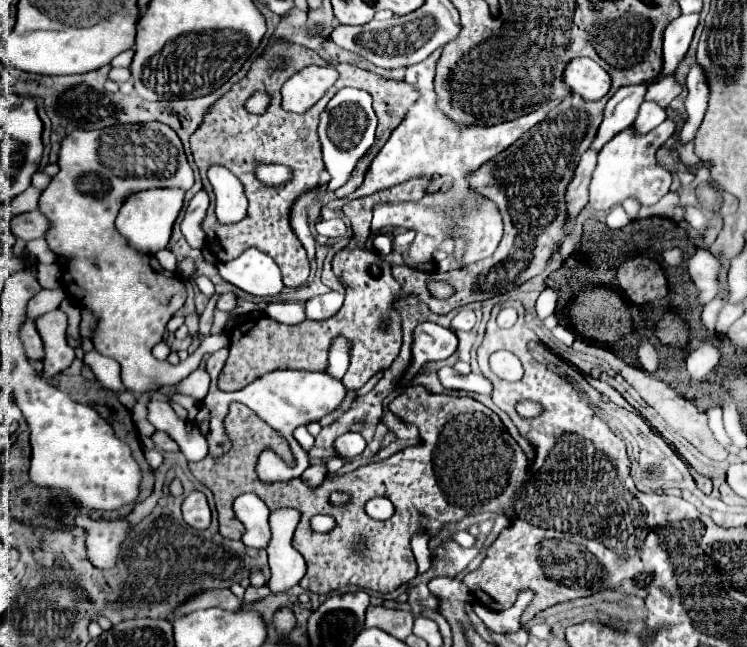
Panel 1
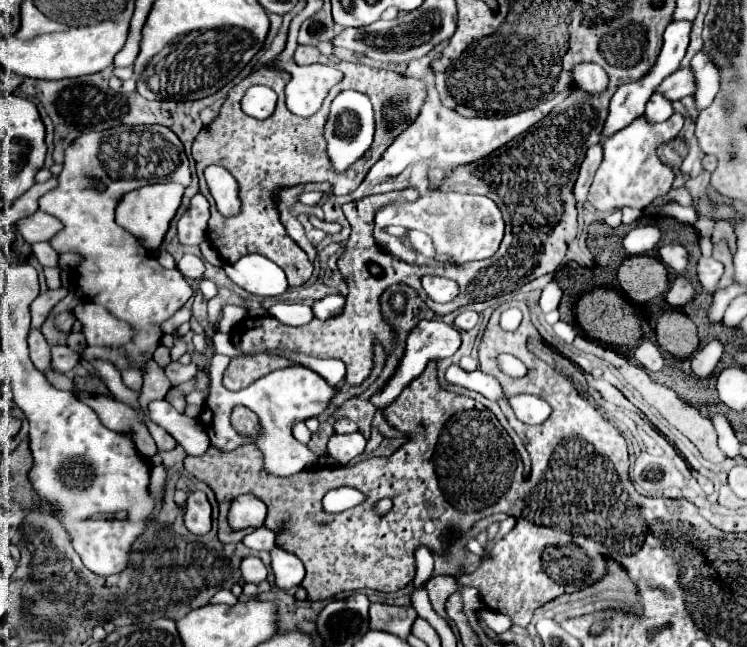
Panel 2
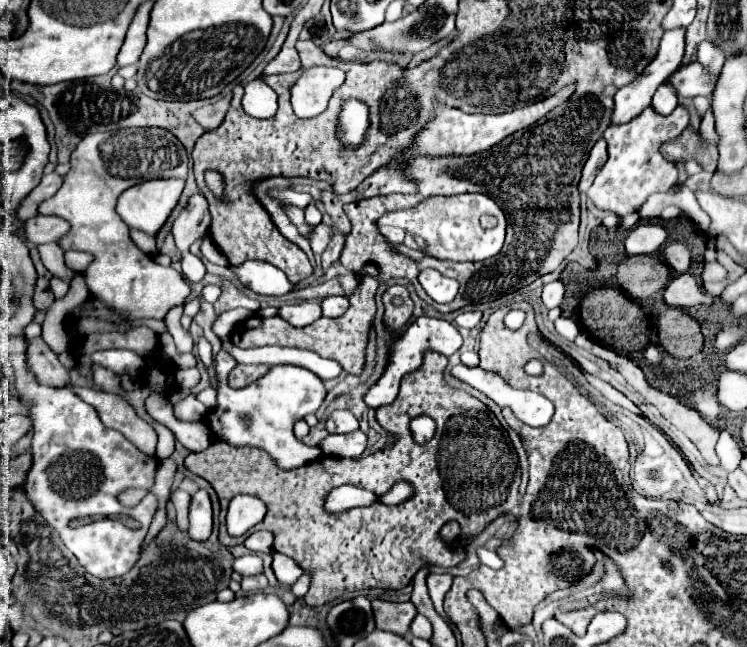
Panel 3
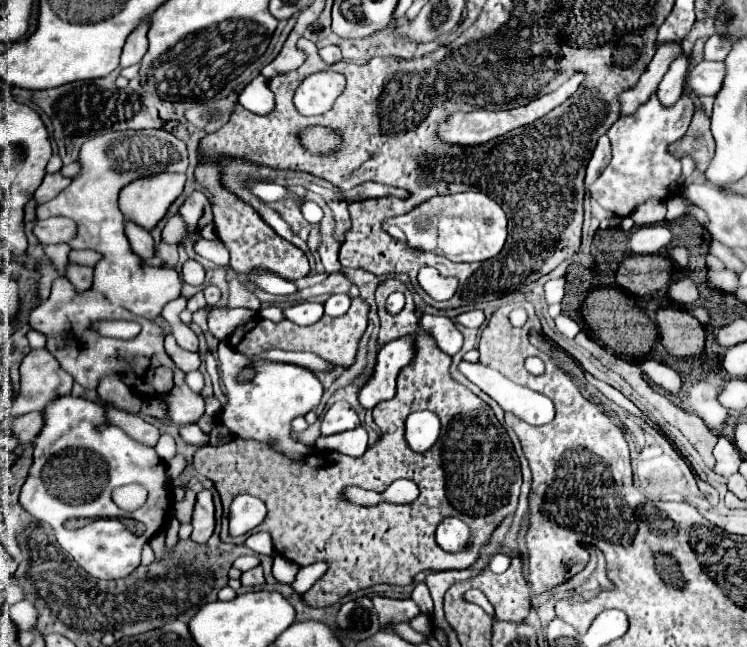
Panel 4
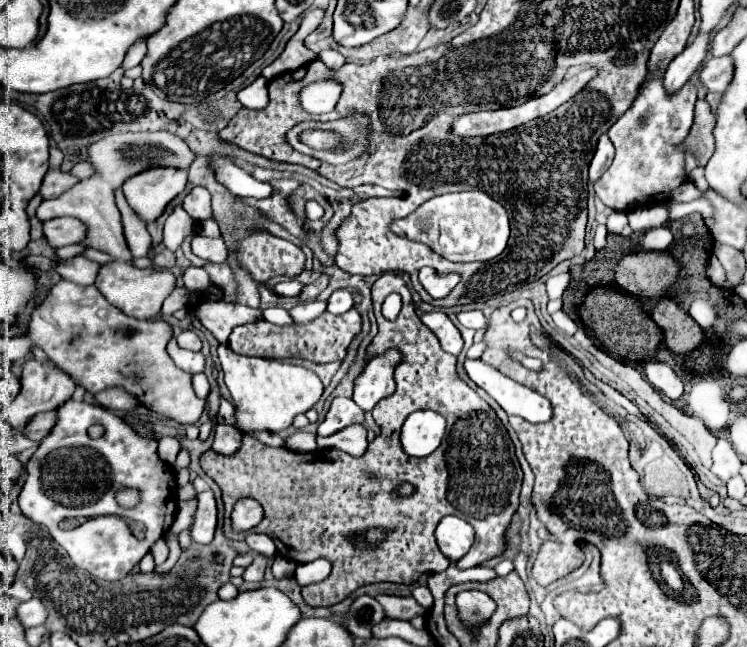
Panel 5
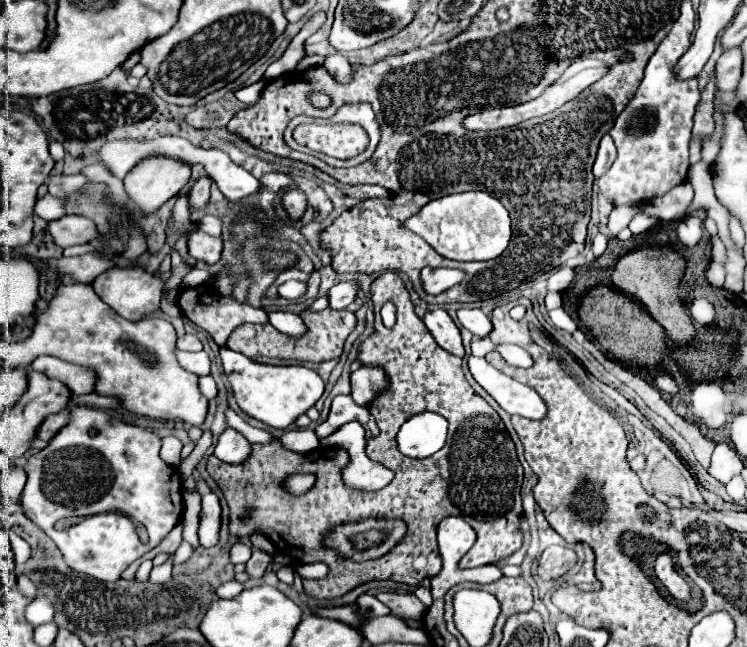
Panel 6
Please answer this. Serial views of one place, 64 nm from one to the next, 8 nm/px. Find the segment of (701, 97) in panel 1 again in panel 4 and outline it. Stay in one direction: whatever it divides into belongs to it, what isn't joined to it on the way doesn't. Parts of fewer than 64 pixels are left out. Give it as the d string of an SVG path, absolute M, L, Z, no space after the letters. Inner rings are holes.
M714 34L706 40L704 44L704 60L714 60L714 62L724 62L724 58L728 56L730 52L730 42L724 40L722 36Z

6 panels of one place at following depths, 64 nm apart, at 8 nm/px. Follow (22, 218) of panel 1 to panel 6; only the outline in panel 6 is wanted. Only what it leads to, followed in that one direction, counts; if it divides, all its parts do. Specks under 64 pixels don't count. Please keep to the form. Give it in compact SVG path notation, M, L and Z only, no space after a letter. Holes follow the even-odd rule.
M62 216L58 220L48 222L46 230L52 236L54 244L58 244L60 248L68 248L74 244L86 244L98 238L94 222L82 216Z

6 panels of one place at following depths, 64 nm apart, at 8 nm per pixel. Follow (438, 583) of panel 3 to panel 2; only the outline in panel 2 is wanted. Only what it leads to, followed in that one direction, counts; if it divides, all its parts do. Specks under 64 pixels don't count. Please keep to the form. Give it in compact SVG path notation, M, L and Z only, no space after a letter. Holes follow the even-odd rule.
M450 575L432 576L432 578L426 582L426 590L428 590L428 596L430 596L430 602L432 602L434 610L436 610L442 618L445 618L451 625L453 625L448 614L446 614L446 608L444 608L446 598L459 590L464 606L464 604L466 604L466 600L468 600L468 587L459 588L457 581L451 578L455 577Z

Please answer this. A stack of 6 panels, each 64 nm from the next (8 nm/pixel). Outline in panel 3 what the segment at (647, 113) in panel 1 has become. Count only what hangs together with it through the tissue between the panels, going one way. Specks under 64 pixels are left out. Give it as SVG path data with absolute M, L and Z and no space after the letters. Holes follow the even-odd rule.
M666 82L656 90L654 98L652 98L652 108L656 108L656 114L660 116L670 116L674 112L678 104L678 98L676 98L676 92L672 90L672 86L668 86Z

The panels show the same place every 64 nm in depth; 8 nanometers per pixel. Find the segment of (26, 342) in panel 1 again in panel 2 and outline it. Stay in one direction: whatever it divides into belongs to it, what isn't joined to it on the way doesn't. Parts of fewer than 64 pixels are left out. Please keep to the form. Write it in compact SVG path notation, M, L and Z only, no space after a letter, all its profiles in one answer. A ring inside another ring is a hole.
M30 328L28 332L28 348L30 348L30 360L38 370L50 370L50 346L40 330Z

